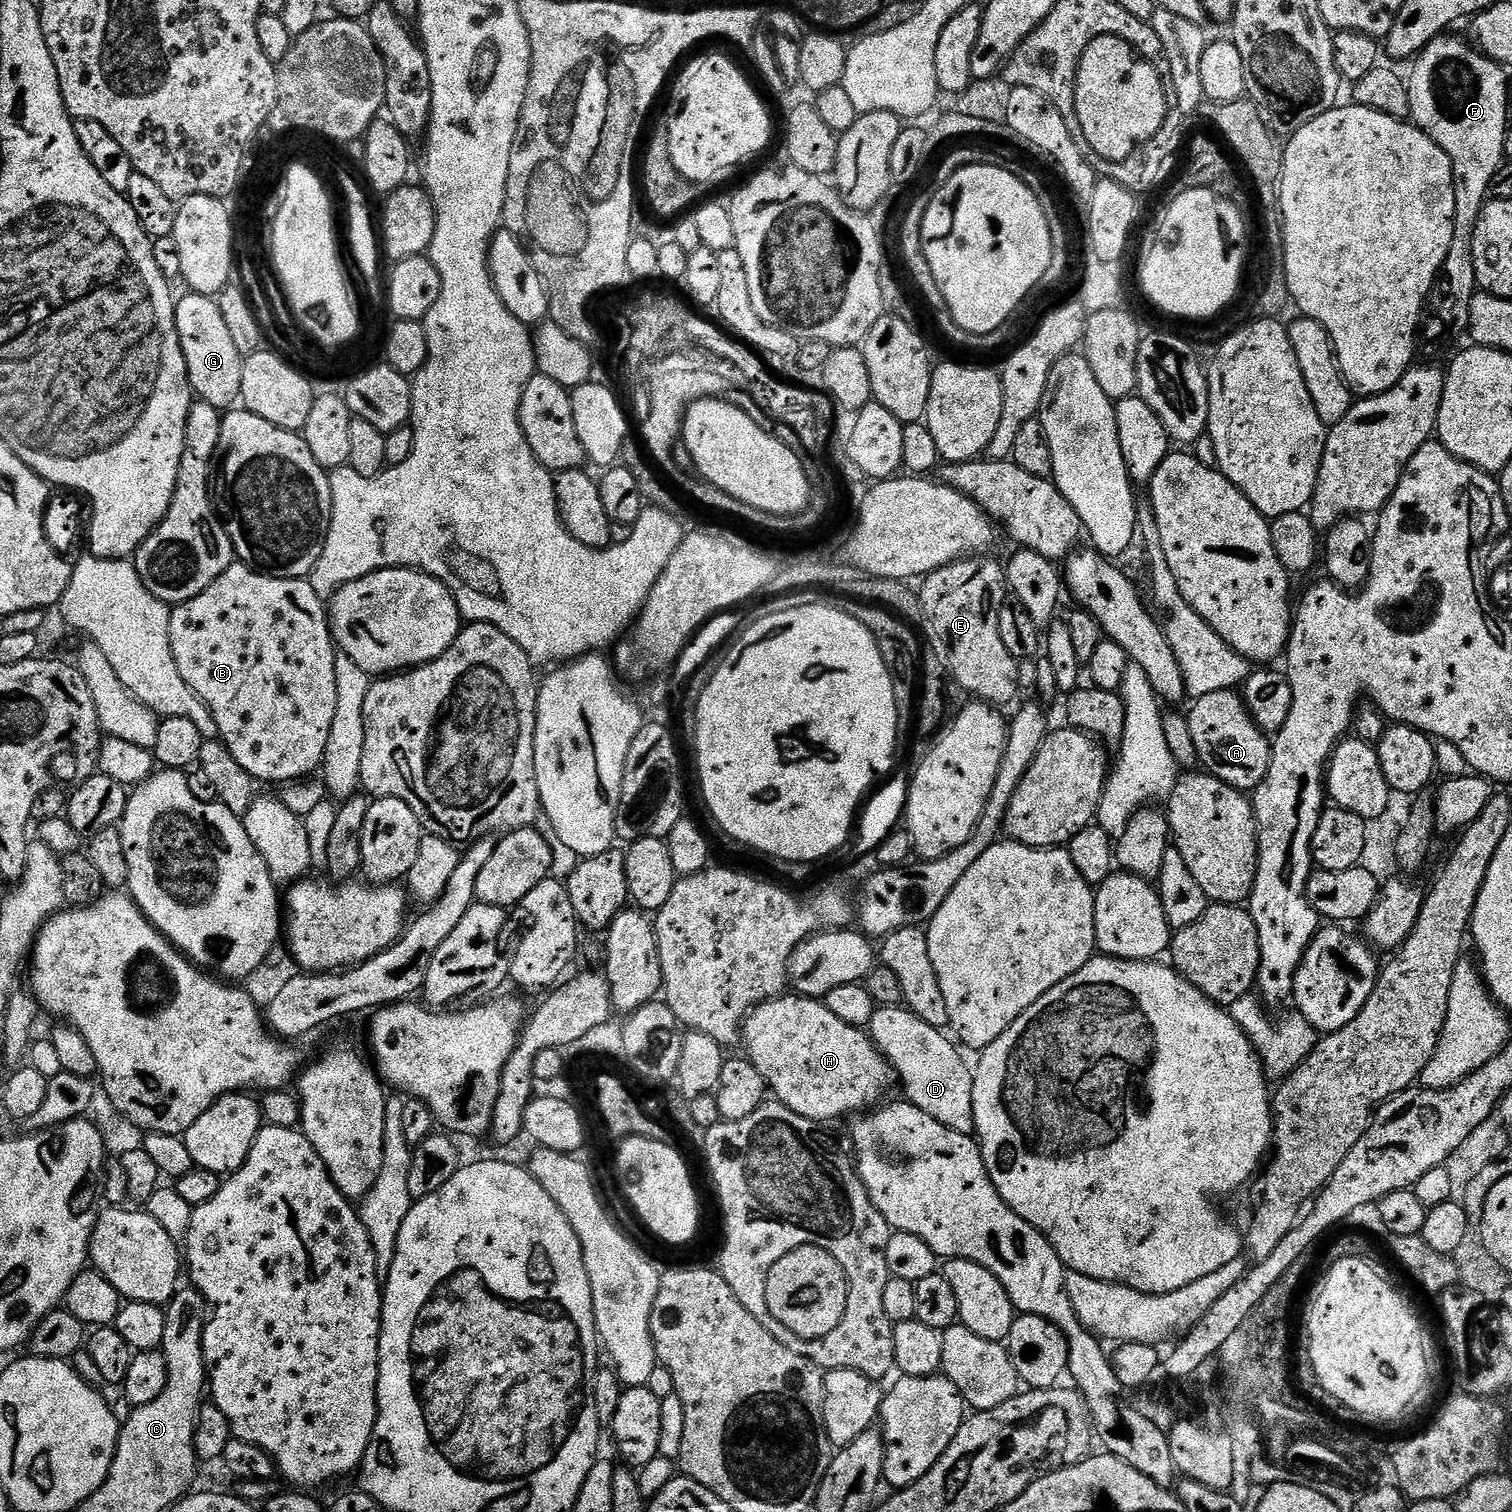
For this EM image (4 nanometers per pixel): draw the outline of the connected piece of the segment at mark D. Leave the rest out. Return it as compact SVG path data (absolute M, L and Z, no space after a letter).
M880 1006L877 1007L874 1018L868 1023L867 1031L873 1042L876 1043L876 1049L891 1064L898 1084L904 1087L904 1092L908 1095L905 1096L907 1103L922 1110L922 1114L930 1114L930 1118L934 1118L934 1122L942 1122L942 1126L946 1126L958 1134L972 1136L975 1133L974 1068L971 1063L967 1064L964 1061L963 1054L965 1055L965 1053L951 1039L948 1041L941 1029L930 1026L930 1022L922 1022L922 1018L915 1016L906 1006L895 1008Z

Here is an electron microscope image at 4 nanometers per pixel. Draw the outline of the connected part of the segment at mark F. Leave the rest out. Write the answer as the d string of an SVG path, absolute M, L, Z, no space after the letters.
M1441 34L1431 40L1415 57L1411 65L1412 76L1407 77L1408 93L1412 106L1411 123L1427 134L1450 158L1454 174L1454 238L1450 238L1450 254L1446 254L1446 262L1442 275L1432 293L1422 317L1422 327L1418 333L1422 348L1428 352L1440 352L1447 344L1452 344L1468 330L1470 318L1470 302L1478 291L1476 271L1474 270L1474 226L1478 226L1478 218L1482 214L1489 199L1494 174L1498 174L1500 165L1504 163L1504 143L1510 134L1508 128L1508 76L1501 65L1494 63L1479 48L1467 39L1459 40L1453 34Z

